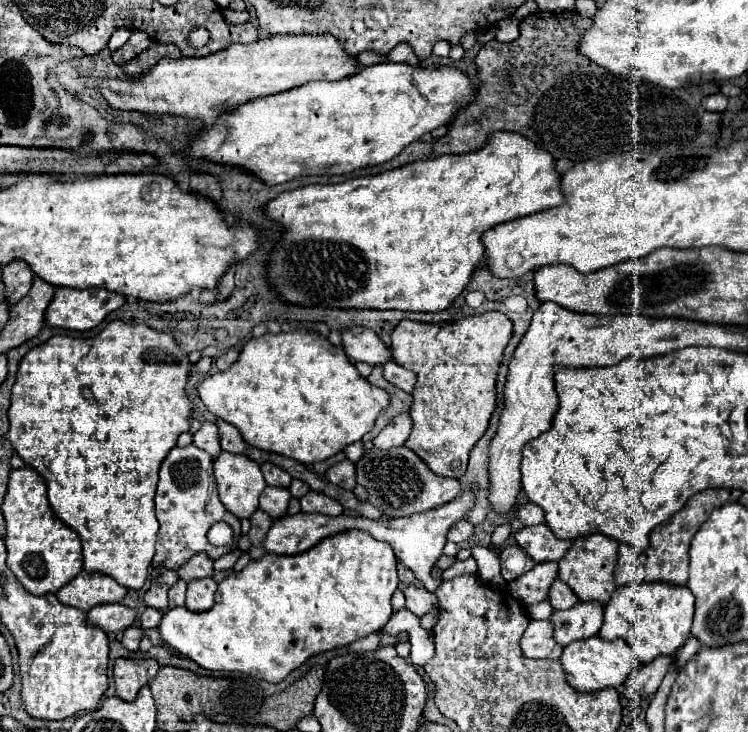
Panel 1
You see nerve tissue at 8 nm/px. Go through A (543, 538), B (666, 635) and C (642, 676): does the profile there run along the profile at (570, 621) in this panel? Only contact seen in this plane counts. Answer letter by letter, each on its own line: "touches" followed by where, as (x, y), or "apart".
A: apart
B: touches (602, 619)
C: apart

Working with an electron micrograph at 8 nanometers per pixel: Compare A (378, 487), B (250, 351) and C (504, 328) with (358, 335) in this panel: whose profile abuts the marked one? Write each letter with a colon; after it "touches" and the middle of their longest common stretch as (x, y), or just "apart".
A: apart
B: touches (347, 355)
C: touches (391, 353)

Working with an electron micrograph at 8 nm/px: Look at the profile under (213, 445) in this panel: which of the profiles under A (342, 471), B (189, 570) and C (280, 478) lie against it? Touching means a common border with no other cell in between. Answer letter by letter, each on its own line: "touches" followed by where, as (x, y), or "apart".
A: apart
B: apart
C: apart

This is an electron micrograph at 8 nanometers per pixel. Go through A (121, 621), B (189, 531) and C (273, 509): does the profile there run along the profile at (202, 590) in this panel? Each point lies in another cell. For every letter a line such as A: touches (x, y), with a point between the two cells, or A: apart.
A: apart
B: apart
C: apart

